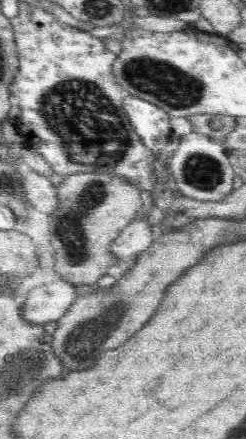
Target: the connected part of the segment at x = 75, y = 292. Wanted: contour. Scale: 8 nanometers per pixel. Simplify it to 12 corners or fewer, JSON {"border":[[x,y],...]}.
{"border":[[58,280],[34,288],[24,302],[28,323],[57,321],[81,292]]}

